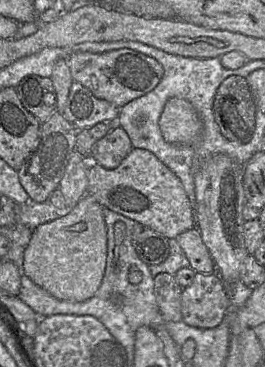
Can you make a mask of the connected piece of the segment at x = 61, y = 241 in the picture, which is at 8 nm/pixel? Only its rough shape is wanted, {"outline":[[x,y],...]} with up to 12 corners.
{"outline":[[86,194],[36,227],[23,275],[90,299],[106,267],[103,208]]}

